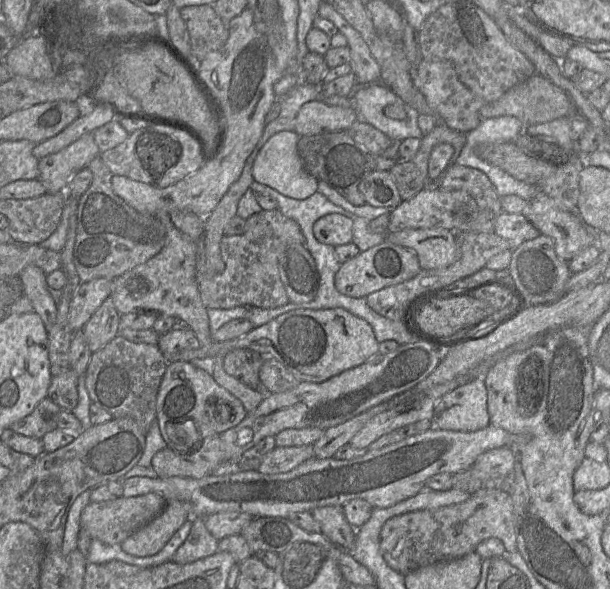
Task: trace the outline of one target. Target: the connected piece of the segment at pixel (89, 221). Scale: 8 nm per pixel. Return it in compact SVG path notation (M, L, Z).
M99 156L87 168L93 178L78 200L74 264L82 282L98 278L114 280L156 256L164 247L166 231L155 215L138 212L112 189L112 172Z

